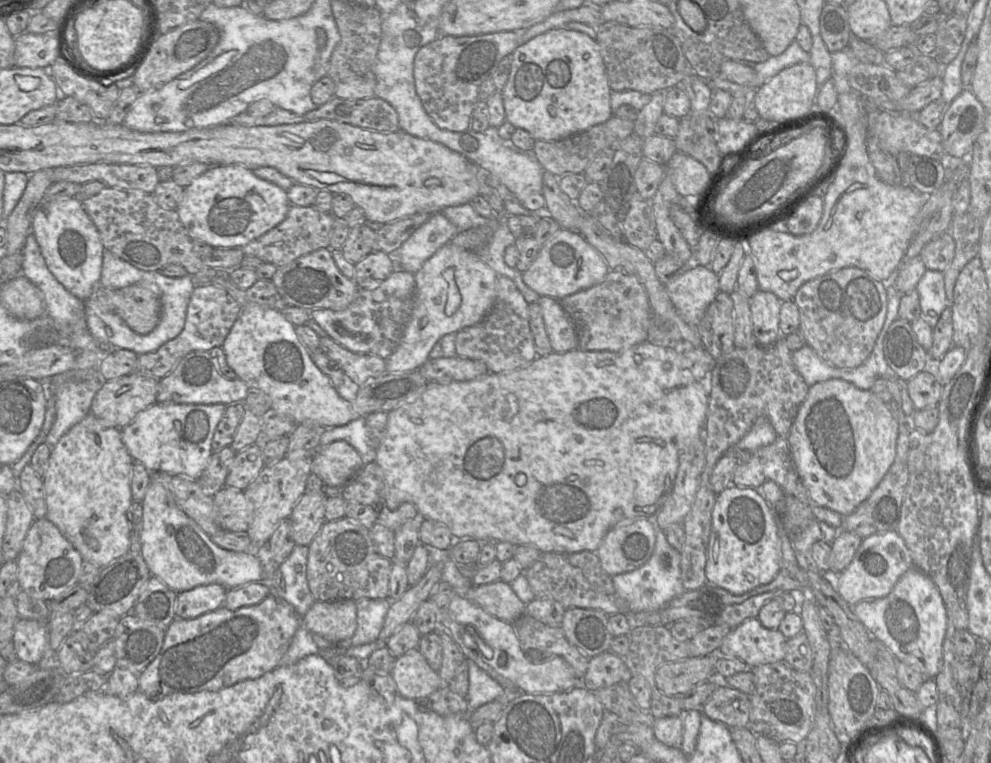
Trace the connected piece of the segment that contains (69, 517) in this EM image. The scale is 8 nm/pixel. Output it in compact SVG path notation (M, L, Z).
M92 413L52 448L43 479L46 518L75 547L84 562L103 568L129 552L127 511L132 504L130 479L134 464L122 442L121 429L103 426Z

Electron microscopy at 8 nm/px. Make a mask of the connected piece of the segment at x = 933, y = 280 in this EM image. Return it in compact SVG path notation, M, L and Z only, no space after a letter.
M927 269L916 290L921 308L920 318L934 328L947 307L943 272Z

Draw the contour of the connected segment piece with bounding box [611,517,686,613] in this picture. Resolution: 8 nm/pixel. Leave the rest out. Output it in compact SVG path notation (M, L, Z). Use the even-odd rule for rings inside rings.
M655 517L646 519L652 523L656 533L655 548L652 556L644 565L635 570L611 576L616 593L633 613L660 609L673 598L686 591L681 580L680 552L668 543L665 533L660 528ZM663 555L669 557L667 567L663 566Z

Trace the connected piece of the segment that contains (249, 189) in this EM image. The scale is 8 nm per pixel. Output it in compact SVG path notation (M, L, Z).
M216 165L195 178L184 188L176 211L193 240L202 241L213 248L242 248L280 224L287 216L291 204L287 192L276 184L257 177L242 165Z

